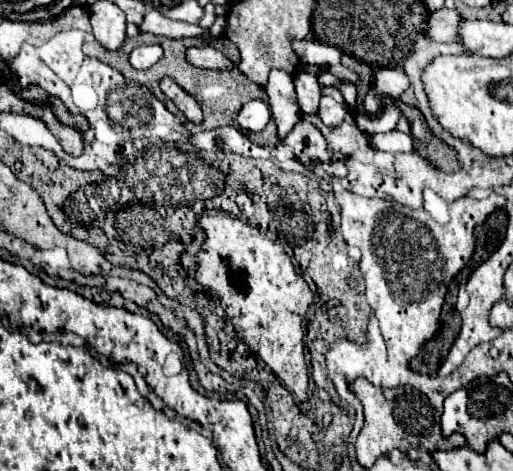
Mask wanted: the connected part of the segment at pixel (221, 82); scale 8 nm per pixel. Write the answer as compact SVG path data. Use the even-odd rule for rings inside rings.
M139 33L137 37L129 37L123 51L117 51L117 53L111 53L111 51L103 51L103 47L99 47L99 43L85 43L83 45L83 53L87 57L93 57L93 59L99 59L103 63L107 63L109 67L117 69L125 79L129 81L135 81L139 85L155 85L159 83L163 77L171 77L181 89L185 89L191 97L195 97L195 101L199 103L199 107L203 109L203 123L201 125L195 125L184 120L182 122L191 133L198 133L204 130L217 129L217 127L225 127L225 125L231 125L235 129L239 129L239 123L237 123L237 115L241 111L241 107L247 103L247 101L253 101L253 99L261 99L265 103L268 102L268 96L263 87L259 87L257 83L253 83L251 79L247 79L239 67L237 67L237 59L233 59L233 67L231 69L201 69L201 67L195 67L191 65L187 59L185 59L185 49L189 49L191 45L195 47L203 47L203 41L199 39L155 39L155 35L143 35ZM145 44L159 44L163 47L163 57L149 69L145 71L135 71L131 65L129 65L129 53L139 45Z

